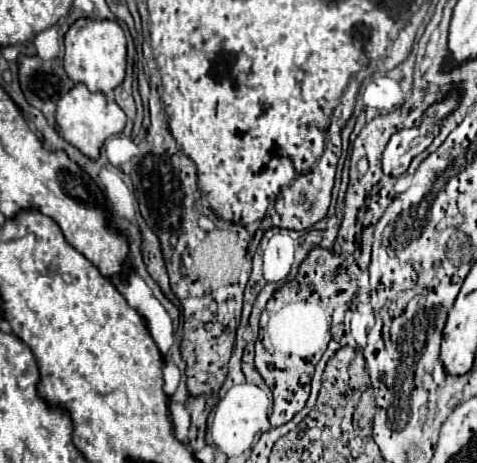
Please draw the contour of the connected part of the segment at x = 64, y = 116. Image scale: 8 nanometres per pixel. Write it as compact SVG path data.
M75 83L75 87L65 93L57 103L57 125L61 135L65 137L65 141L69 141L73 147L77 147L83 155L91 159L99 157L99 149L107 137L123 131L125 121L127 117L123 109L113 101L113 97L103 95L99 91L93 93L83 83Z

